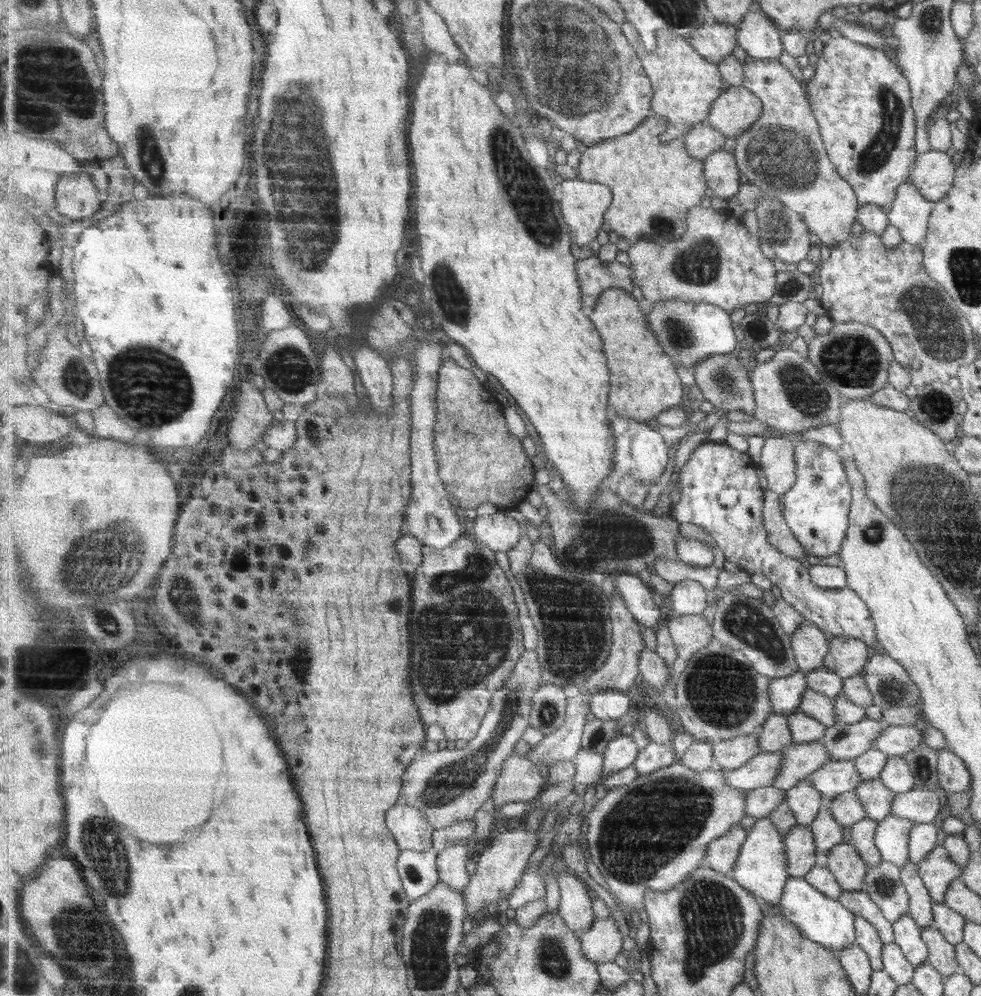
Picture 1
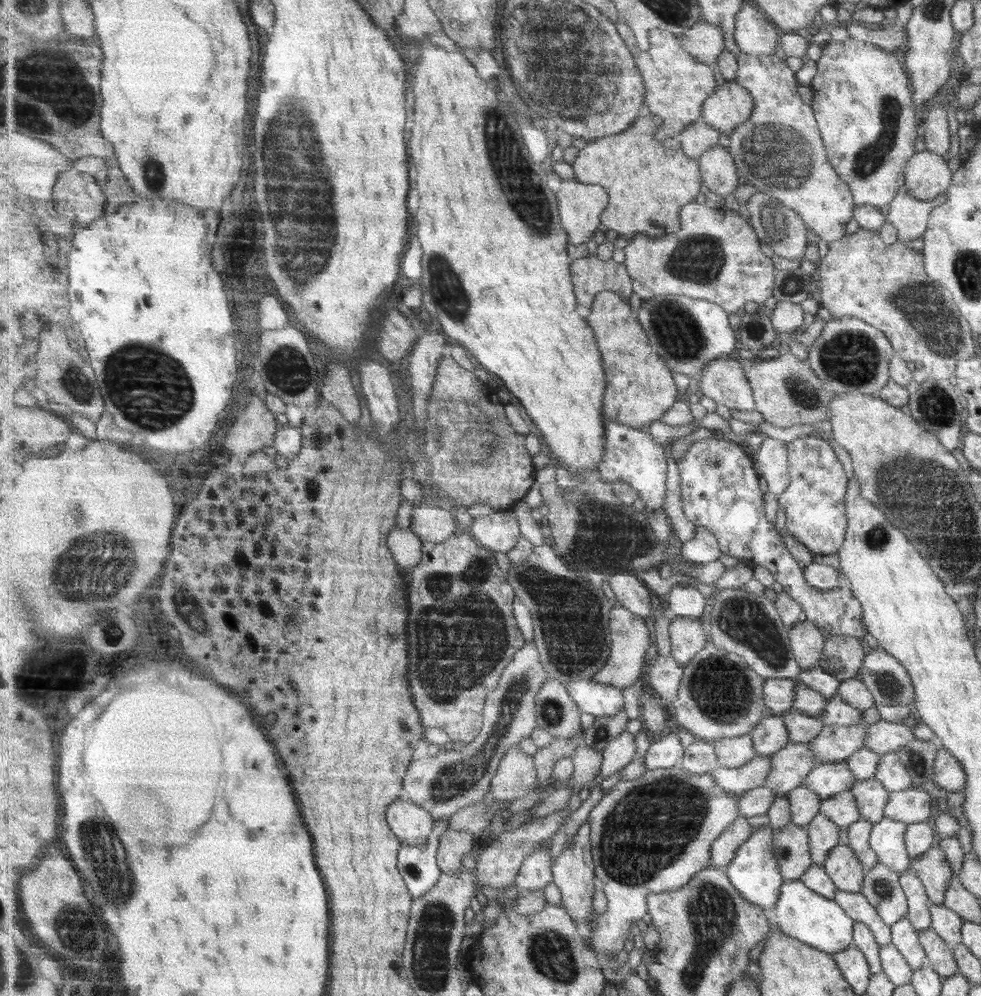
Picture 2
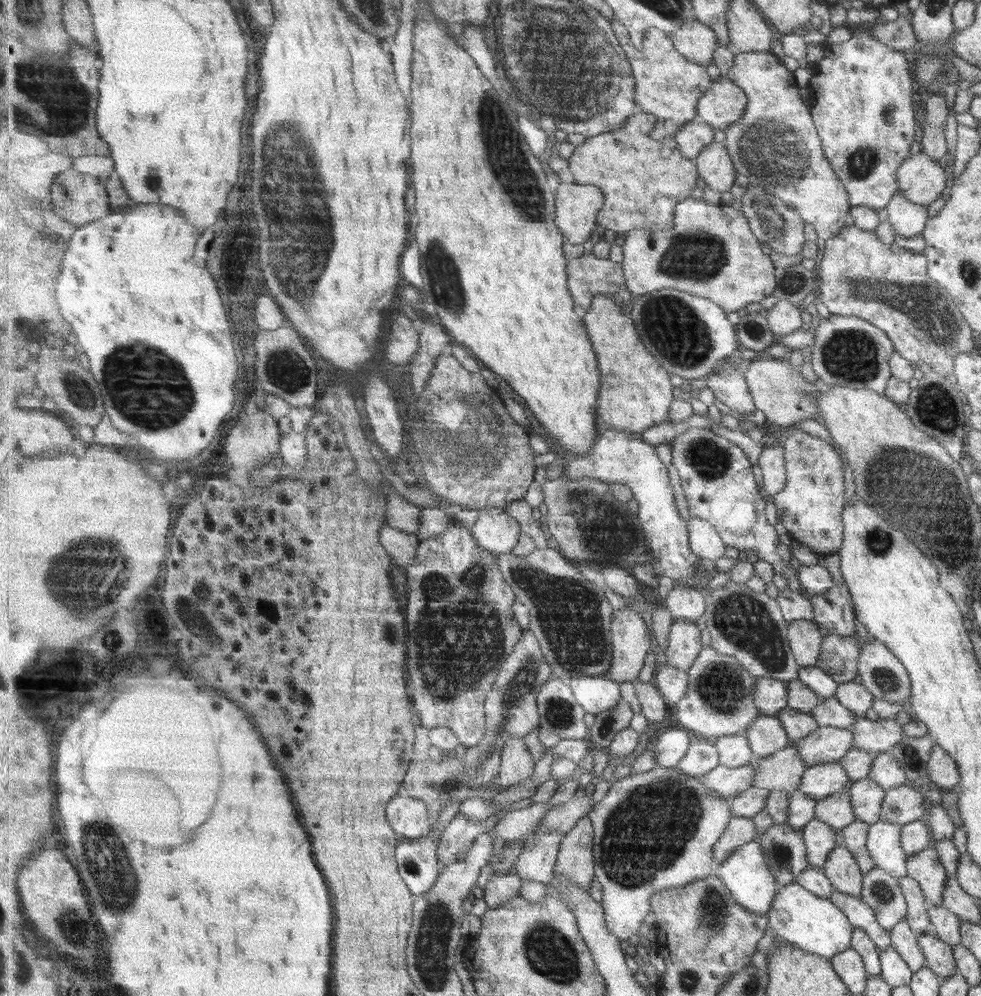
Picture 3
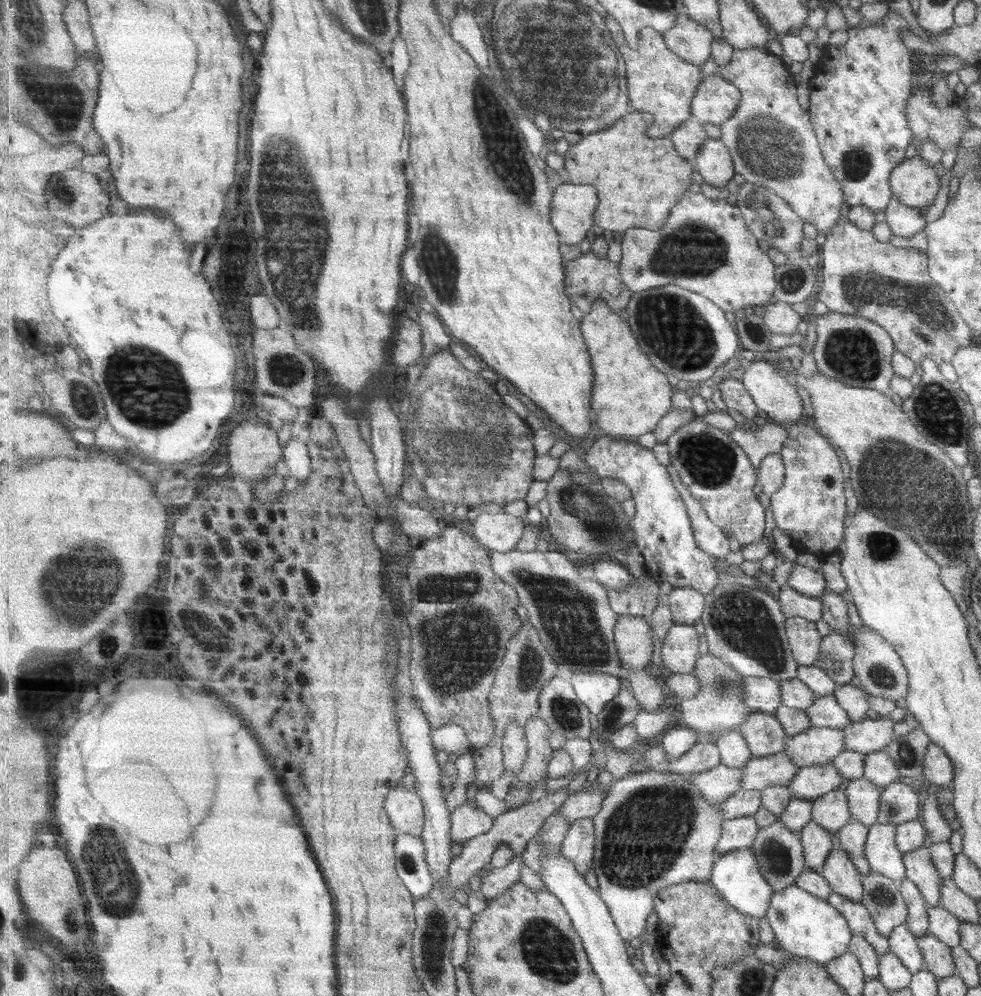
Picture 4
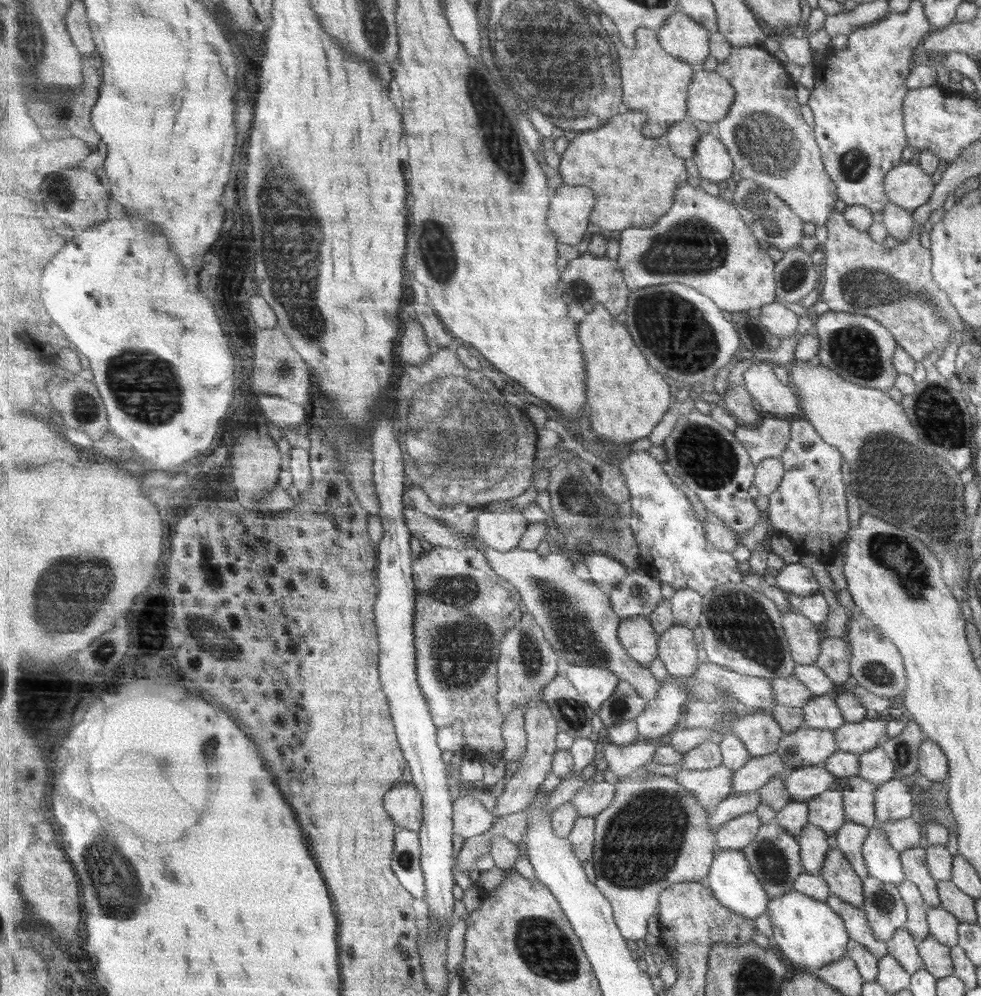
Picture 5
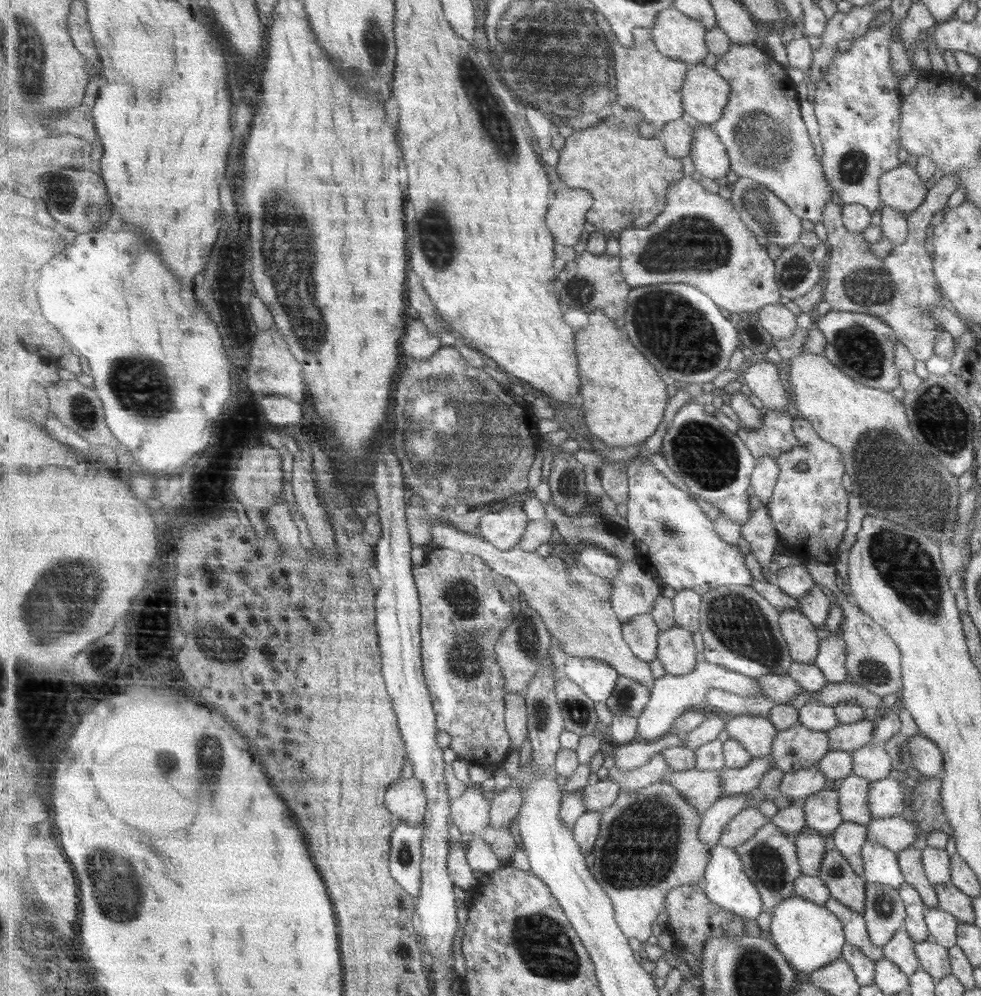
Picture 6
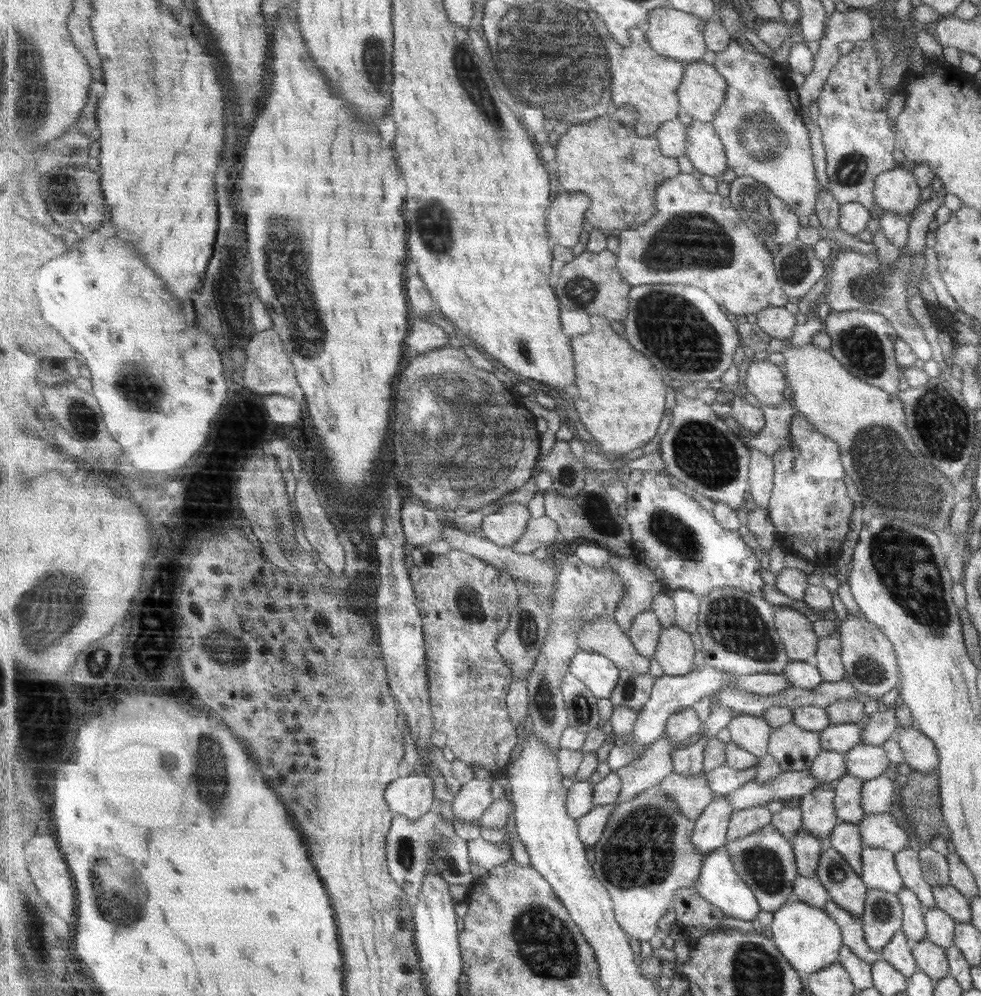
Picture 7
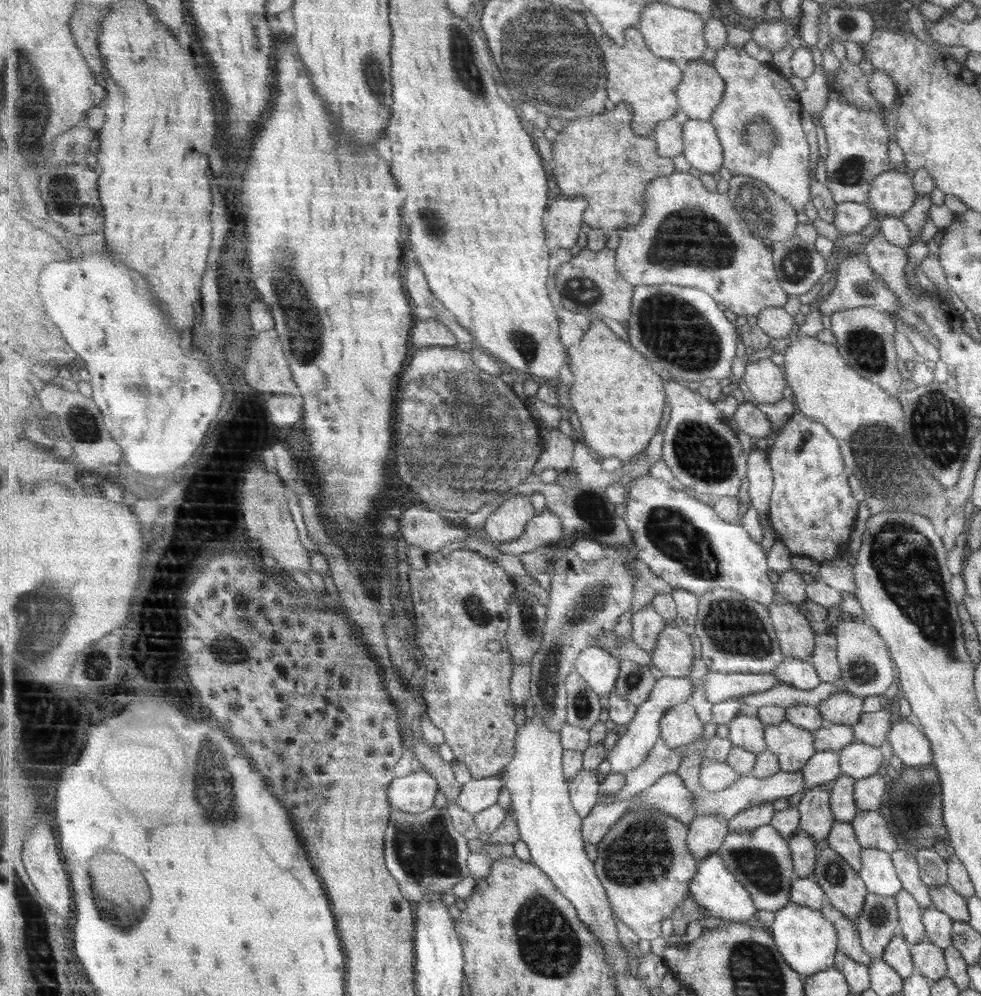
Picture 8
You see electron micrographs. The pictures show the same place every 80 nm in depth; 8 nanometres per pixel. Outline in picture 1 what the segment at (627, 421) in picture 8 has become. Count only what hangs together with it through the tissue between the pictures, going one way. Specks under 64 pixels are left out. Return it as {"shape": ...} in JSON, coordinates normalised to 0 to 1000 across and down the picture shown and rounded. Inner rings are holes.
{"shape":[[[634,289],[619,290],[610,301],[607,313],[602,313],[602,321],[607,321],[607,327],[612,333],[615,343],[619,345],[619,359],[623,365],[623,413],[631,415],[633,420],[657,424],[664,420],[671,420],[676,413],[690,409],[696,402],[696,386],[690,378],[688,363],[678,355],[678,351],[672,345],[667,331],[663,329],[661,317],[653,313],[651,302]]]}

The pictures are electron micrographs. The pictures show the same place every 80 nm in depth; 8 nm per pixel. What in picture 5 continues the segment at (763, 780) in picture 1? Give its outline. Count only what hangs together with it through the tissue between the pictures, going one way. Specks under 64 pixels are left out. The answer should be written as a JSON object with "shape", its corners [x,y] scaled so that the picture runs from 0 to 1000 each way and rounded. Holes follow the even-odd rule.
{"shape":[[[739,768],[730,769],[721,773],[694,772],[688,781],[714,803],[714,806],[723,814],[731,811],[737,803],[748,796],[748,774]]]}

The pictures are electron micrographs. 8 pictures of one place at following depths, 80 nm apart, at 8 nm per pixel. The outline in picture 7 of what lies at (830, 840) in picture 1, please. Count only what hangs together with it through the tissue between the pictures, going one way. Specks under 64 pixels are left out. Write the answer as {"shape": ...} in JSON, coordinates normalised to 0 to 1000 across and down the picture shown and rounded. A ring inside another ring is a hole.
{"shape":[[[819,830],[810,837],[810,844],[807,845],[807,848],[813,880],[828,883],[832,881],[833,865],[835,857],[838,855],[835,844],[821,835]]]}

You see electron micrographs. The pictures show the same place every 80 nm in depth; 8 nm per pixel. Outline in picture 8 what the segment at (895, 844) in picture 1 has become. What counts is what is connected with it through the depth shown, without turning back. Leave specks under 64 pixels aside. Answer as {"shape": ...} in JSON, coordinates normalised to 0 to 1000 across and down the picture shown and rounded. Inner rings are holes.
{"shape":[[[892,851],[878,852],[875,878],[886,898],[911,902],[919,893],[904,855]]]}

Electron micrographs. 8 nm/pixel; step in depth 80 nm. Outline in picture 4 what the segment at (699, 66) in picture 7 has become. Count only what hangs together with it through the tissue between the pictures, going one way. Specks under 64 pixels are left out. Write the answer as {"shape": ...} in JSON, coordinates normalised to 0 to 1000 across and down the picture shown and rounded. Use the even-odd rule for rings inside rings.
{"shape":[[[733,71],[721,75],[713,85],[705,102],[705,113],[716,123],[731,127],[740,123],[750,114],[755,104],[756,92]]]}

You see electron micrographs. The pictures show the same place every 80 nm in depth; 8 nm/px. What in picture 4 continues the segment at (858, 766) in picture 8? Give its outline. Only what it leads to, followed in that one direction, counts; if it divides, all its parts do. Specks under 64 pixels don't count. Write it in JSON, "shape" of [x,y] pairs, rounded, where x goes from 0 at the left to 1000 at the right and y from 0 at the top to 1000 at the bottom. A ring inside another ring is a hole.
{"shape":[[[900,752],[881,758],[879,780],[896,791],[918,782],[910,762]]]}

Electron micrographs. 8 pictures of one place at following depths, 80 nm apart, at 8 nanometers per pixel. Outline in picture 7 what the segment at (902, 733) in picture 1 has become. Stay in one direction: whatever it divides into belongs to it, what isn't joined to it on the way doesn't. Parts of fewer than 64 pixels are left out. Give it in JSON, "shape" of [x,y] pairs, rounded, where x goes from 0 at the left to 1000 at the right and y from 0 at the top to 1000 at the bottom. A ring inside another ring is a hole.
{"shape":[[[846,726],[834,736],[837,754],[863,755],[877,746],[878,732],[875,726]]]}

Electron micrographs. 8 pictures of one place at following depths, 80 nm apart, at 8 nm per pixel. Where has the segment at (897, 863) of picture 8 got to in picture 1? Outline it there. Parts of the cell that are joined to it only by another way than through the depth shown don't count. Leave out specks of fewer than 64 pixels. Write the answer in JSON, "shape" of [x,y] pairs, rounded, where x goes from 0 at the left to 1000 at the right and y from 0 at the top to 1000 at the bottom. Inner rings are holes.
{"shape":[[[953,849],[945,856],[945,860],[933,869],[935,880],[944,892],[947,902],[955,908],[962,906],[966,889],[977,883],[980,877],[980,871],[967,863],[961,849]]]}

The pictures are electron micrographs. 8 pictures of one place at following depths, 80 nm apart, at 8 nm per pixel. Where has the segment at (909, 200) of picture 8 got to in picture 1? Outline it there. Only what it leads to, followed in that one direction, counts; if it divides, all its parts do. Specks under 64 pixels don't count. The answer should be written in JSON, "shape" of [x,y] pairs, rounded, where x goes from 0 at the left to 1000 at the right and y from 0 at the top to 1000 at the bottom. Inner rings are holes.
{"shape":[[[945,151],[934,155],[926,175],[927,182],[943,201],[955,203],[970,186],[972,168],[968,154]]]}

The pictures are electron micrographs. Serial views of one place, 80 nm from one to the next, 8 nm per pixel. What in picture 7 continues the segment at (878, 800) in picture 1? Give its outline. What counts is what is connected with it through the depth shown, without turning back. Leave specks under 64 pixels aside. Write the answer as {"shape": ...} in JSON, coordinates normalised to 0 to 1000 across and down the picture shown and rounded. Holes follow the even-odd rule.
{"shape":[[[860,777],[846,790],[850,795],[849,811],[854,823],[874,828],[881,820],[877,808],[879,783],[876,780]]]}

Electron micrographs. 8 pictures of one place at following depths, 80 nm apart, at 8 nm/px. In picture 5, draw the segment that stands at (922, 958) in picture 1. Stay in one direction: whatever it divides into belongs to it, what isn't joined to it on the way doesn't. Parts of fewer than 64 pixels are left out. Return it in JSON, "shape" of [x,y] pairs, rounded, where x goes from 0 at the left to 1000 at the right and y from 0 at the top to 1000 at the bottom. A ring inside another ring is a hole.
{"shape":[[[915,932],[902,947],[904,959],[909,960],[920,975],[929,980],[940,973],[940,964],[933,952],[933,943],[923,934]]]}

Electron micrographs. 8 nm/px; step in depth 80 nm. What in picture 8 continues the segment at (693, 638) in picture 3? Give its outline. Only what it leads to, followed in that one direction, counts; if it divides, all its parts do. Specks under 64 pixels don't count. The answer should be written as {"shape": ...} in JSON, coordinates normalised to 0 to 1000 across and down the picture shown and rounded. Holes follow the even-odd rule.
{"shape":[[[681,628],[665,655],[666,668],[676,679],[696,681],[704,677],[708,665],[708,650],[704,638],[691,629]]]}

